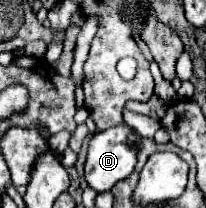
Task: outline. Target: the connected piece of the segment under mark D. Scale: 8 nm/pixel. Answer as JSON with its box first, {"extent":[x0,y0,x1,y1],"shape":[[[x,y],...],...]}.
{"extent":[86,124,138,192],"shape":[[[120,124],[120,126],[112,126],[104,132],[96,132],[94,138],[90,140],[88,158],[86,158],[86,182],[88,182],[88,186],[94,188],[96,192],[106,192],[116,182],[128,178],[128,174],[132,174],[134,166],[136,166],[136,154],[138,154],[136,142],[138,142],[138,134],[128,124]]]}

